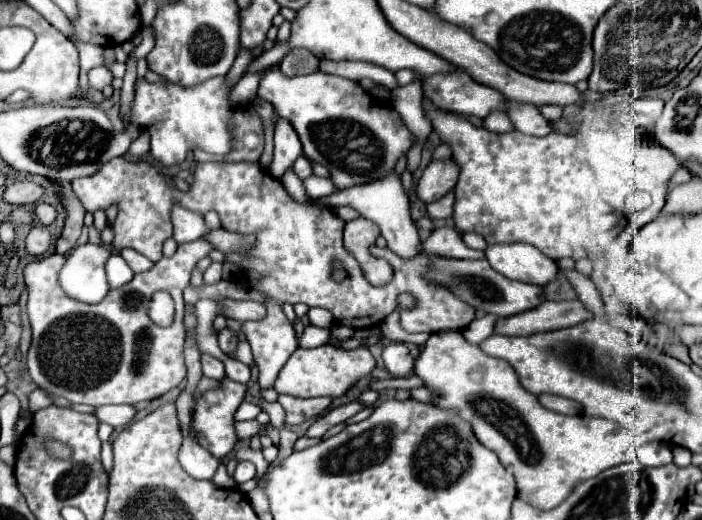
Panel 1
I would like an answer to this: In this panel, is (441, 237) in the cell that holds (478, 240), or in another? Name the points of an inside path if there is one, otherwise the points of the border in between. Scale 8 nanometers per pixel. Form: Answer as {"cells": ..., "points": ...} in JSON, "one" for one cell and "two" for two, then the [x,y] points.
{"cells":"two","points":[[462,233],[462,238],[464,239],[464,242],[470,248],[485,251]]}

